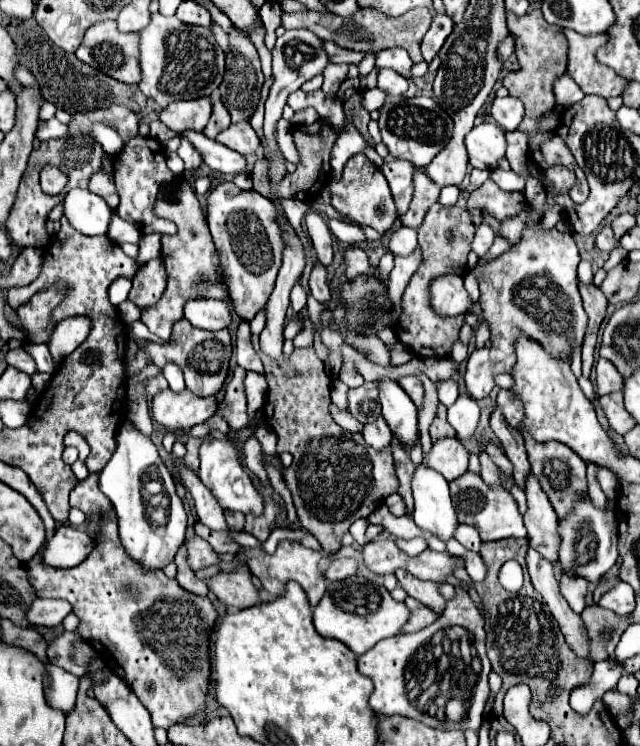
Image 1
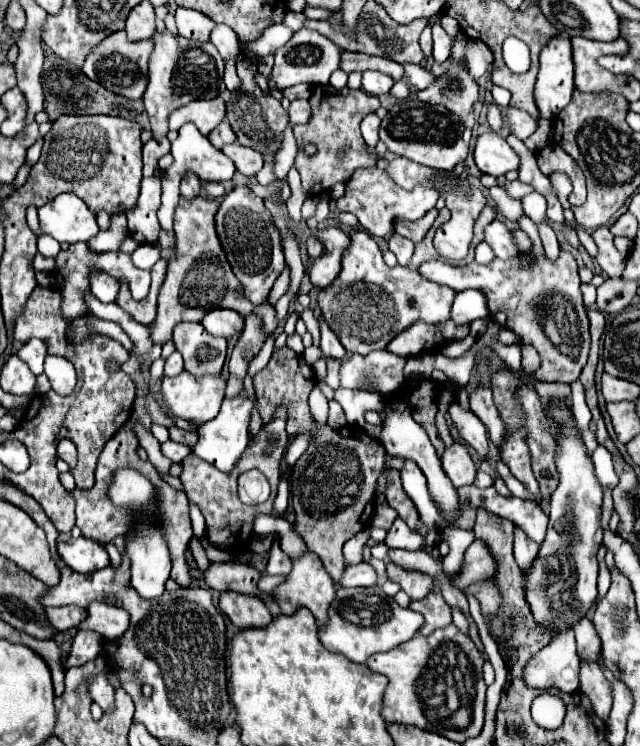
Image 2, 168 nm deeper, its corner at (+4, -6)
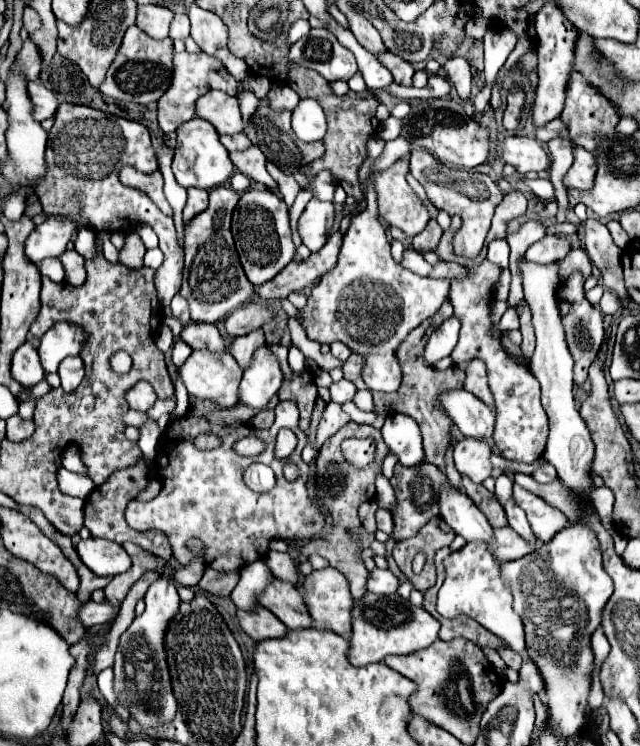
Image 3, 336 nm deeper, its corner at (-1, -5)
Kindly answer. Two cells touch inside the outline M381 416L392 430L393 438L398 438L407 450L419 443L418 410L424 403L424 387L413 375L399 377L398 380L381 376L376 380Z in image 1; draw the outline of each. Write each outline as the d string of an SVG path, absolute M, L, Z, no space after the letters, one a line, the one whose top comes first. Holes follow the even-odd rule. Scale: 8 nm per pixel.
M407 375L399 377L397 380L398 385L404 389L407 393L407 397L414 402L417 410L422 409L422 403L424 403L424 387L422 382L419 381L419 378L413 375Z
M381 376L376 380L381 416L392 430L393 438L398 438L407 450L419 443L418 410L414 402L407 397L406 391L397 380Z

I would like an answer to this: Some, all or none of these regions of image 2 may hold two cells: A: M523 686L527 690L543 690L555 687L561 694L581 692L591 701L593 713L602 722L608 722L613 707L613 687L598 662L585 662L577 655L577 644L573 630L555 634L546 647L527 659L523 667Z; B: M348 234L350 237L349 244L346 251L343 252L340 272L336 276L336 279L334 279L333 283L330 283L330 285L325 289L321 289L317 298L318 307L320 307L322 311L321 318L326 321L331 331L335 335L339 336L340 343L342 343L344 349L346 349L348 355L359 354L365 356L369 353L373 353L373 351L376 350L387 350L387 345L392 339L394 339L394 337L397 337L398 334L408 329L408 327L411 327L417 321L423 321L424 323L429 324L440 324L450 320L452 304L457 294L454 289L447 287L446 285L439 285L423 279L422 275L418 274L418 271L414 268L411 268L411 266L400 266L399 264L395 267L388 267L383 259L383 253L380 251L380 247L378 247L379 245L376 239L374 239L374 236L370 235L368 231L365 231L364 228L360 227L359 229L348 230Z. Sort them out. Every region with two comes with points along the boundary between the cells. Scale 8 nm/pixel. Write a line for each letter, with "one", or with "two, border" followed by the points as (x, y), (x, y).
A: two, border (581, 660), (578, 672), (579, 691)
B: one

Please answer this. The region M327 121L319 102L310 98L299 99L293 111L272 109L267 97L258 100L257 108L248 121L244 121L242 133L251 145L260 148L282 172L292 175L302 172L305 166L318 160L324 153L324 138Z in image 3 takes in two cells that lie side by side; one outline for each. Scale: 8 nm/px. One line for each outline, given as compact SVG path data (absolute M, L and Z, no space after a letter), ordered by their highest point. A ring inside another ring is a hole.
M267 97L258 100L257 108L248 121L244 121L242 133L249 138L251 145L260 148L275 166L279 167L282 172L292 175L302 172L305 166L318 160L324 153L324 142L316 140L305 142L293 132L292 111L284 109L272 109Z
M310 98L299 99L292 111L292 127L300 140L322 140L327 131L327 121L319 102Z

